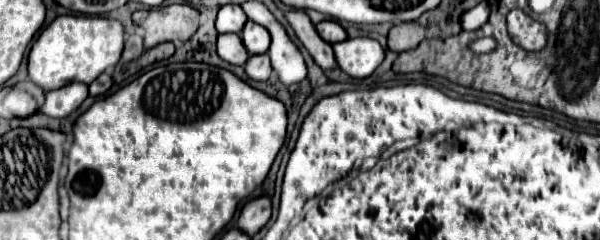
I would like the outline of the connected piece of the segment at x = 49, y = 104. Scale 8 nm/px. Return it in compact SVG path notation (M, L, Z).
M73 82L63 88L47 92L41 112L51 118L67 118L71 112L75 112L81 106L85 98L87 98L87 86Z

